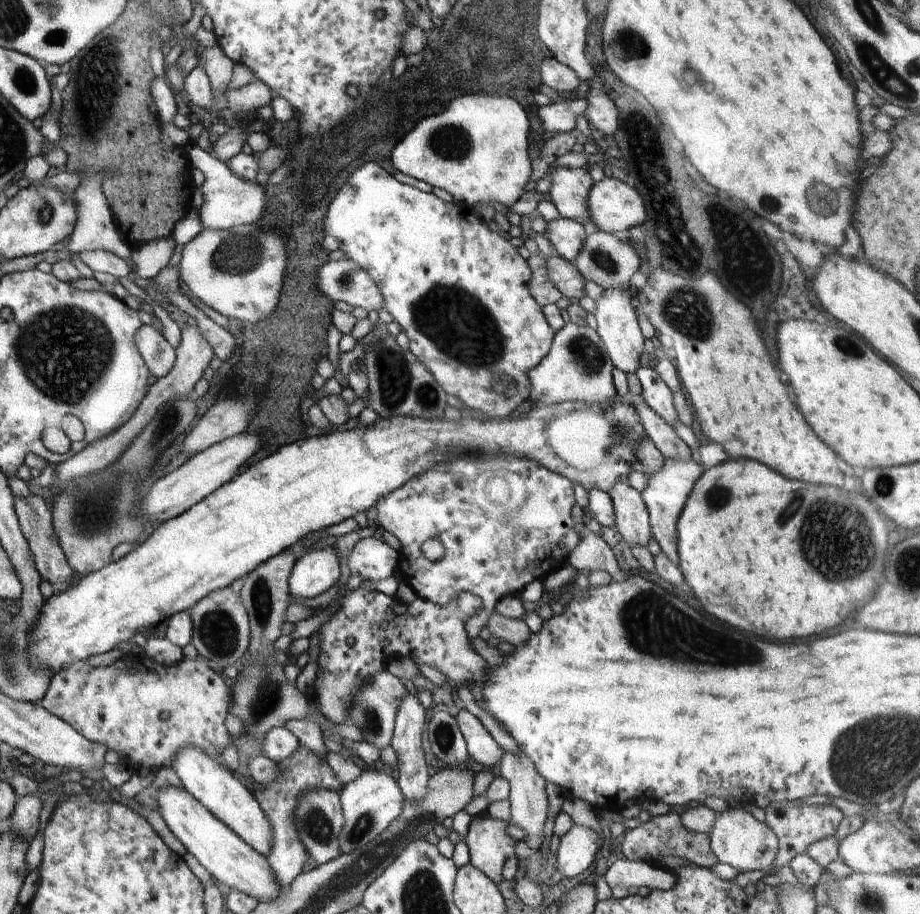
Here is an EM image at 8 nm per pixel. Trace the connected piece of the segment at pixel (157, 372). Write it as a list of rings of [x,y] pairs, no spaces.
[[[143,324],[140,327],[140,336],[136,336],[136,348],[142,353],[150,375],[159,379],[172,370],[175,349],[152,325]]]

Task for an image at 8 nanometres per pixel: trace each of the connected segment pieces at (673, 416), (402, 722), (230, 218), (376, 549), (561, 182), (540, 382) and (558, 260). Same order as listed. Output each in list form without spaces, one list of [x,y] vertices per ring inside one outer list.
[[[640,365],[635,373],[642,385],[641,399],[651,406],[654,412],[664,419],[664,422],[668,422],[672,430],[676,430],[680,420],[674,408],[673,392],[650,366],[643,368]]]
[[[410,687],[406,696],[400,700],[391,740],[391,745],[395,750],[397,758],[394,773],[398,786],[403,792],[405,800],[408,800],[408,802],[420,802],[424,798],[424,794],[426,794],[428,780],[431,779],[431,774],[425,761],[424,751],[422,750],[422,739],[424,738],[422,734],[425,732],[424,727],[427,721],[425,709],[420,704],[416,691]]]
[[[191,139],[186,142],[184,151],[189,156],[193,168],[198,168],[205,176],[204,183],[197,188],[204,198],[199,210],[200,222],[204,229],[228,230],[236,225],[250,224],[260,220],[264,204],[266,204],[266,192],[260,182],[234,176],[225,162],[212,158],[209,152],[204,151]]]
[[[377,536],[360,539],[348,554],[351,574],[374,582],[391,576],[400,561],[399,551]]]
[[[556,168],[552,170],[550,178],[550,198],[561,216],[568,220],[576,220],[588,231],[595,230],[588,208],[588,193],[594,183],[590,177],[590,169]]]
[[[566,323],[555,332],[550,352],[529,372],[530,397],[542,404],[558,404],[566,401],[612,402],[618,395],[612,381],[614,364],[604,348],[600,334],[588,325]]]
[[[547,257],[546,268],[548,278],[566,298],[584,298],[585,278],[578,272],[578,269],[569,260],[562,257]]]

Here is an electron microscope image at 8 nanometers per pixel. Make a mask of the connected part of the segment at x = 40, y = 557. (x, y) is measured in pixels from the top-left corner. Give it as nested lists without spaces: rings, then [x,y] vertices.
[[[30,492],[30,496],[26,500],[22,500],[22,498],[12,494],[12,500],[22,534],[24,534],[28,541],[34,566],[38,569],[41,579],[47,581],[51,586],[60,587],[59,592],[54,592],[53,594],[66,592],[74,583],[74,571],[66,562],[62,548],[58,546],[58,540],[56,540],[56,534],[54,534],[54,528],[52,528],[52,514],[50,514],[49,505],[44,502],[42,497],[32,494],[32,492]]]

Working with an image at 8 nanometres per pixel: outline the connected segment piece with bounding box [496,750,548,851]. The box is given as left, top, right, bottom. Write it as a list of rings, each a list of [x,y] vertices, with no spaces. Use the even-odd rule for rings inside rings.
[[[504,750],[502,758],[496,767],[498,774],[502,775],[510,784],[509,801],[511,806],[511,824],[522,828],[526,832],[526,842],[530,848],[540,851],[546,832],[546,818],[548,818],[548,801],[546,794],[547,780],[540,776],[536,766],[528,756],[519,750],[517,754]]]

